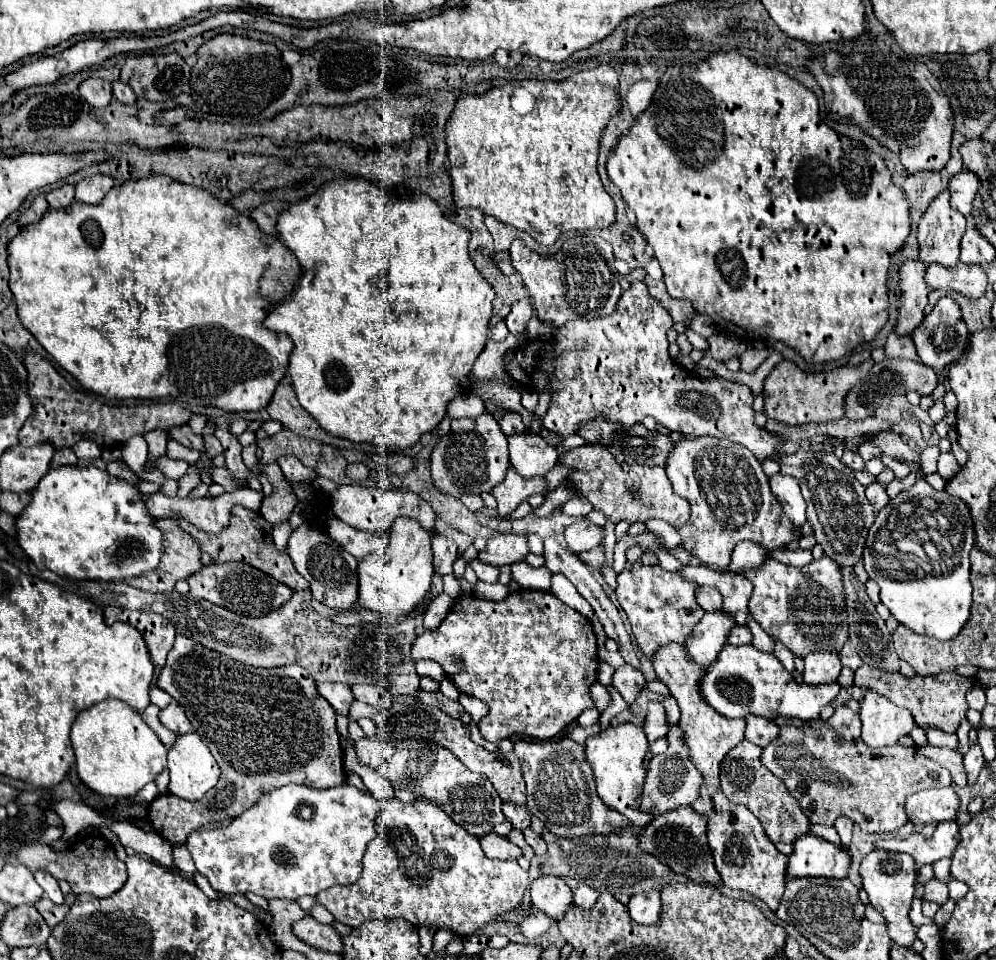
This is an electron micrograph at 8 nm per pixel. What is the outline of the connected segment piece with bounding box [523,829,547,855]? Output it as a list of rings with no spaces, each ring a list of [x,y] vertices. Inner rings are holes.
[[[525,829],[523,833],[525,833],[525,839],[527,839],[527,843],[531,845],[536,855],[543,855],[546,853],[547,845],[546,842],[543,841],[541,835],[537,835],[537,833],[531,831],[531,829]]]

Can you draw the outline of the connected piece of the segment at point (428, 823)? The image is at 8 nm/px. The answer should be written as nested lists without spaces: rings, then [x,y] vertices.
[[[391,799],[383,803],[381,813],[377,815],[377,837],[365,851],[363,873],[357,883],[349,887],[329,887],[317,895],[317,901],[335,917],[335,921],[349,927],[359,927],[369,919],[401,917],[415,927],[425,925],[433,929],[453,929],[459,935],[473,935],[481,927],[495,925],[495,917],[513,911],[521,903],[527,885],[529,877],[525,869],[521,869],[515,861],[487,859],[481,851],[479,839],[457,825],[437,805]]]

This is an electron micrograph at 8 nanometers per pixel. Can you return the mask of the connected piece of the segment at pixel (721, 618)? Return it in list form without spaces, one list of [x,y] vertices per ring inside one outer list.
[[[723,611],[705,613],[703,619],[693,627],[691,637],[685,641],[685,655],[699,667],[709,667],[725,645],[733,625],[733,617]]]

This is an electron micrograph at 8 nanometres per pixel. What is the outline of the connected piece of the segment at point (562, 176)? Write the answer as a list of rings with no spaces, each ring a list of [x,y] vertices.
[[[599,65],[591,71],[575,73],[569,79],[561,81],[561,83],[559,81],[547,83],[547,81],[527,79],[527,81],[521,81],[521,83],[507,83],[499,89],[487,91],[485,95],[461,95],[459,101],[457,101],[457,107],[453,109],[453,115],[447,123],[447,149],[449,149],[447,157],[449,157],[449,163],[451,163],[455,205],[457,207],[477,207],[485,215],[493,215],[503,225],[509,225],[509,227],[515,227],[515,229],[521,229],[521,231],[529,233],[539,245],[545,245],[545,247],[553,245],[555,239],[561,233],[571,231],[571,229],[607,229],[615,221],[615,203],[601,185],[601,179],[599,179],[599,173],[597,173],[597,155],[599,155],[599,145],[601,145],[603,131],[605,131],[609,119],[619,115],[619,111],[621,111],[619,81],[617,81],[617,73],[609,65]]]

